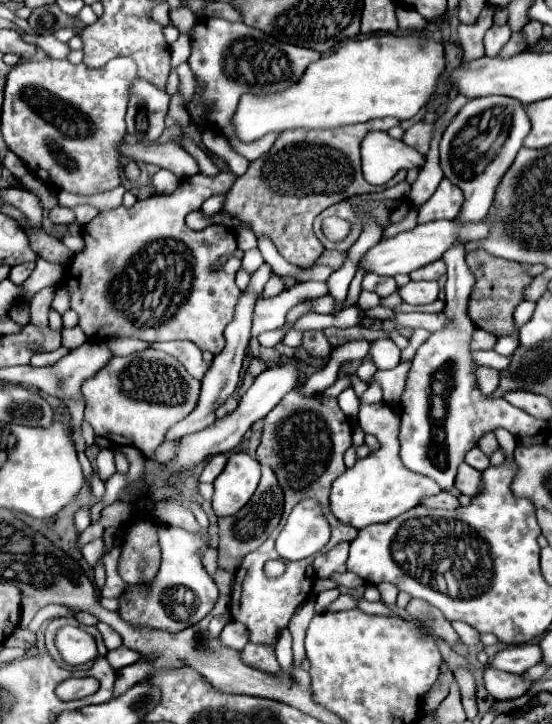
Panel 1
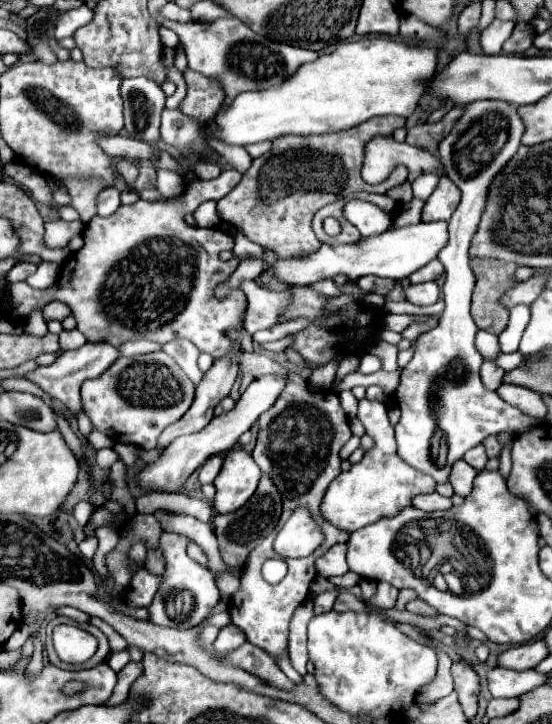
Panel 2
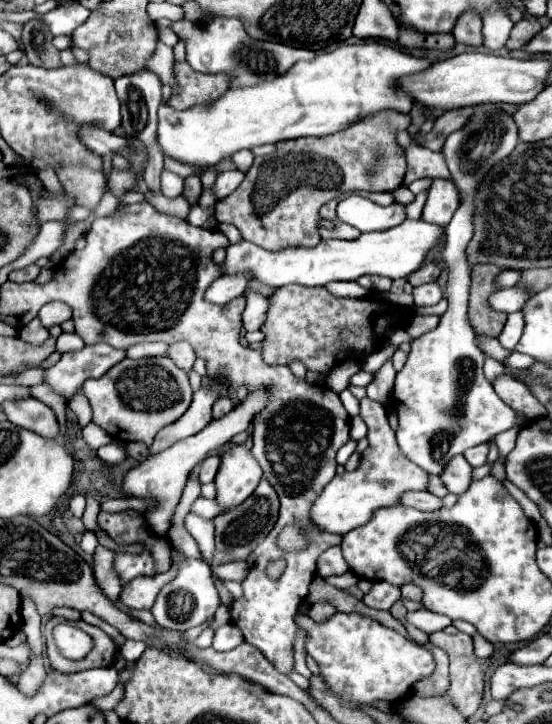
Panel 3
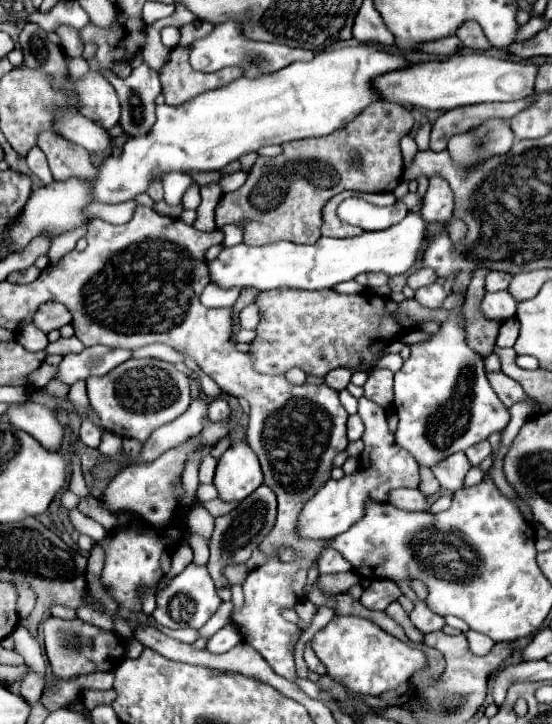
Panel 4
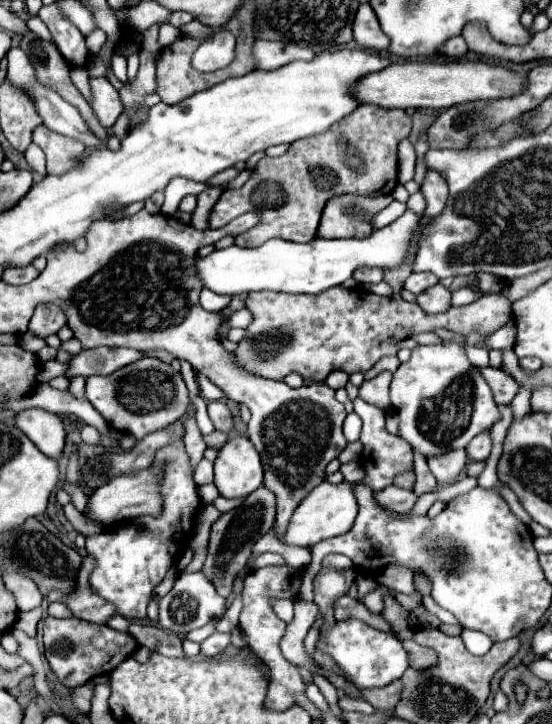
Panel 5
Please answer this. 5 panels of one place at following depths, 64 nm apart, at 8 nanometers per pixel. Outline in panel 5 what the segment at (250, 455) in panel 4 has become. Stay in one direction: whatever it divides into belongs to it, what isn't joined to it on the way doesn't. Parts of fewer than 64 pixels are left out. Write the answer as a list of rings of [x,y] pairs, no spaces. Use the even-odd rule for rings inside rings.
[[[246,436],[228,440],[214,460],[214,484],[224,498],[248,496],[262,486],[262,462]]]

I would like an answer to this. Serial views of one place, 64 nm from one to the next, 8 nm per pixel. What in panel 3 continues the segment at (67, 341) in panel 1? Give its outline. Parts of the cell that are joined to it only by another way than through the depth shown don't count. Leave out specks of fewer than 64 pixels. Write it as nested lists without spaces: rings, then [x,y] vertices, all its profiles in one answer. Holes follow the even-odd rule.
[[[76,332],[74,334],[60,334],[58,340],[56,340],[56,352],[60,352],[60,354],[74,352],[74,350],[80,350],[80,348],[84,348],[84,342]]]

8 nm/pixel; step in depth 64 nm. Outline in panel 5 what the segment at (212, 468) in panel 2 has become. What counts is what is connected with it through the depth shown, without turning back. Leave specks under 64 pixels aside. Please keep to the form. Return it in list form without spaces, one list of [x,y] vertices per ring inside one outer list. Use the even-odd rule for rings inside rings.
[[[200,460],[200,464],[198,464],[196,470],[194,470],[194,480],[196,480],[198,486],[212,482],[212,462]]]

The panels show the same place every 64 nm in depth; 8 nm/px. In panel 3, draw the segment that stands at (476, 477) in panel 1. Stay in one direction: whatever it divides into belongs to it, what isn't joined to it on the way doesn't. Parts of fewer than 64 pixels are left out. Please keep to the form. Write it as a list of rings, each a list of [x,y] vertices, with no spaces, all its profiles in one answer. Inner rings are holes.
[[[460,454],[460,456],[454,456],[448,462],[448,468],[444,468],[444,472],[440,474],[440,478],[442,478],[444,486],[452,494],[460,494],[460,492],[464,492],[464,488],[470,486],[470,472],[472,472],[472,466]]]

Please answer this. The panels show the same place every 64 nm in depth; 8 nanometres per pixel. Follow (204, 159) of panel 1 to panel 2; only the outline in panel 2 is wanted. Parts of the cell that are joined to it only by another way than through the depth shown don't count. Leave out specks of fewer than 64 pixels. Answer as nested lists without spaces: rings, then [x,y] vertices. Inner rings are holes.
[[[200,160],[198,164],[196,164],[196,168],[194,168],[194,172],[198,174],[198,178],[206,178],[206,180],[214,180],[216,176],[220,176],[220,168],[216,166],[216,164],[208,164],[208,162],[204,162],[204,160]]]

